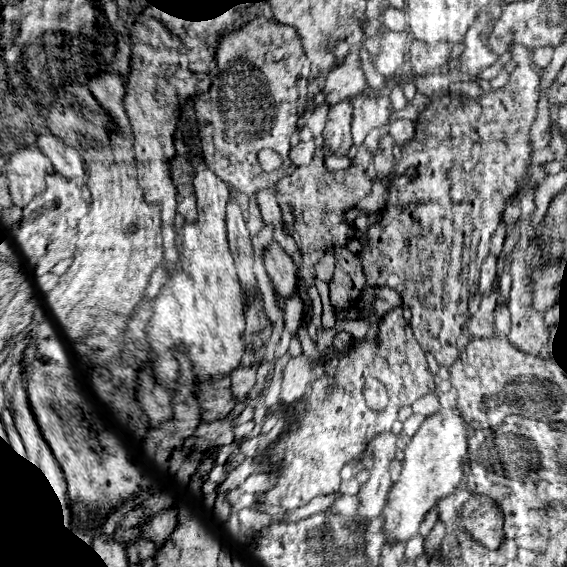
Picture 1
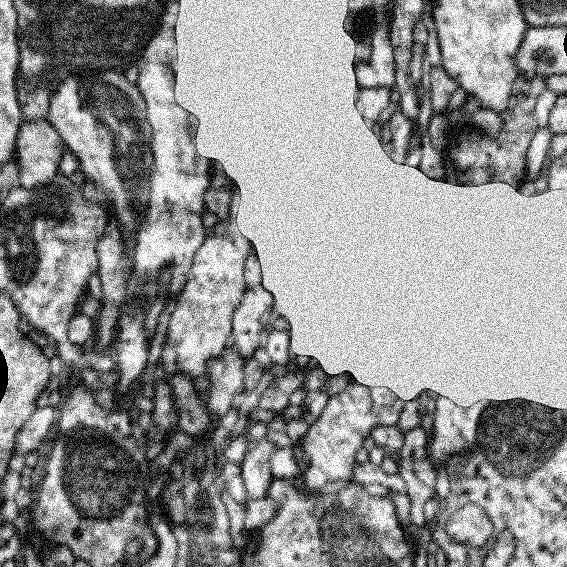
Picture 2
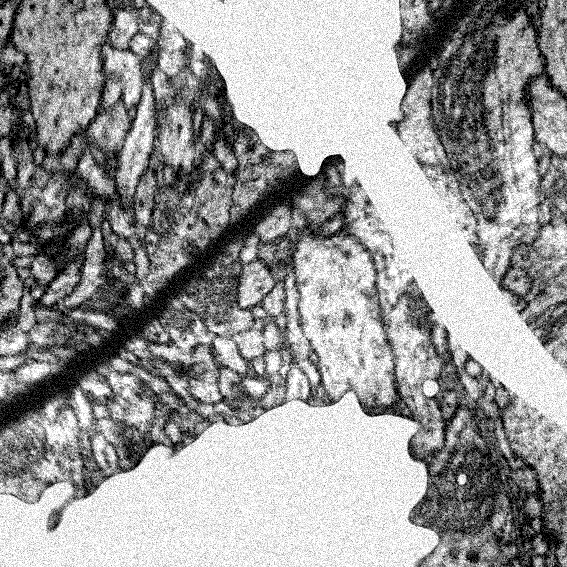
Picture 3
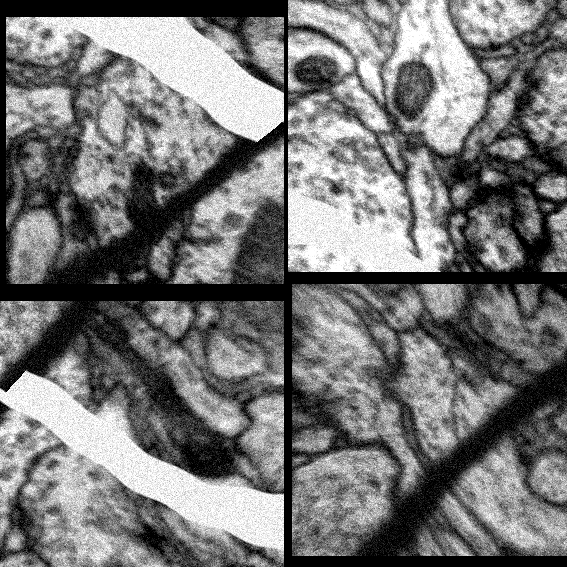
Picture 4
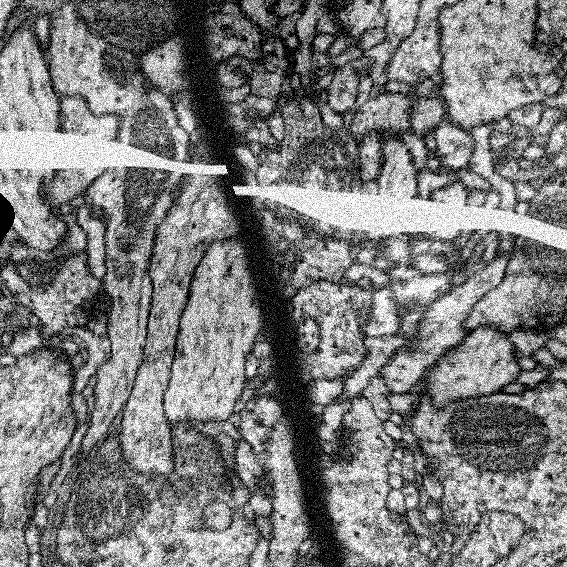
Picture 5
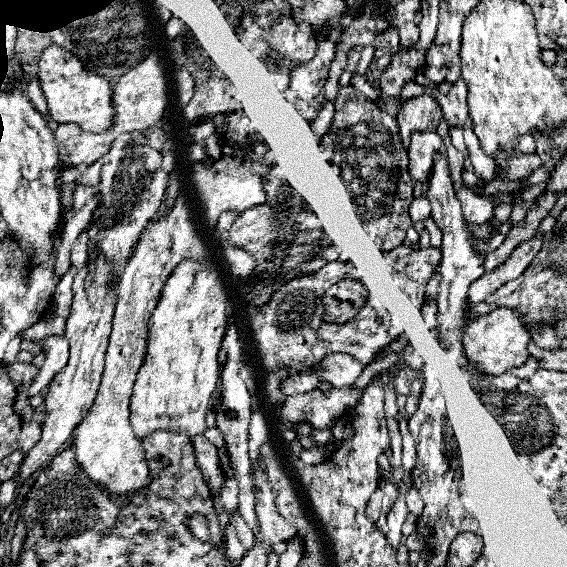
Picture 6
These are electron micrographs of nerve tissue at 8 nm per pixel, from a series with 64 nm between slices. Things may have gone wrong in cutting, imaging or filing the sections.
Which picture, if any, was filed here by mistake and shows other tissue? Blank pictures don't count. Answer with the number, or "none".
4

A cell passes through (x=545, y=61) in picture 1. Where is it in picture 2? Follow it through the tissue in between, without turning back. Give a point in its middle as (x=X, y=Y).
(x=545, y=101)

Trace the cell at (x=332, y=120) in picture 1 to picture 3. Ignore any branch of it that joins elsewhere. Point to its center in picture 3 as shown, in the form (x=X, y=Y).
(x=175, y=138)

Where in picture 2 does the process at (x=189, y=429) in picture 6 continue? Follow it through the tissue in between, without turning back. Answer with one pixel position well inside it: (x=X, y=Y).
(x=202, y=317)

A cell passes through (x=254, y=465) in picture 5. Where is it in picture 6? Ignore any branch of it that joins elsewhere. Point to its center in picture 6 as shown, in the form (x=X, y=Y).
(x=229, y=495)

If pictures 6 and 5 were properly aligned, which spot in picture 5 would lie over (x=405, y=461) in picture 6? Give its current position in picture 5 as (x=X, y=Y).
(x=418, y=460)

